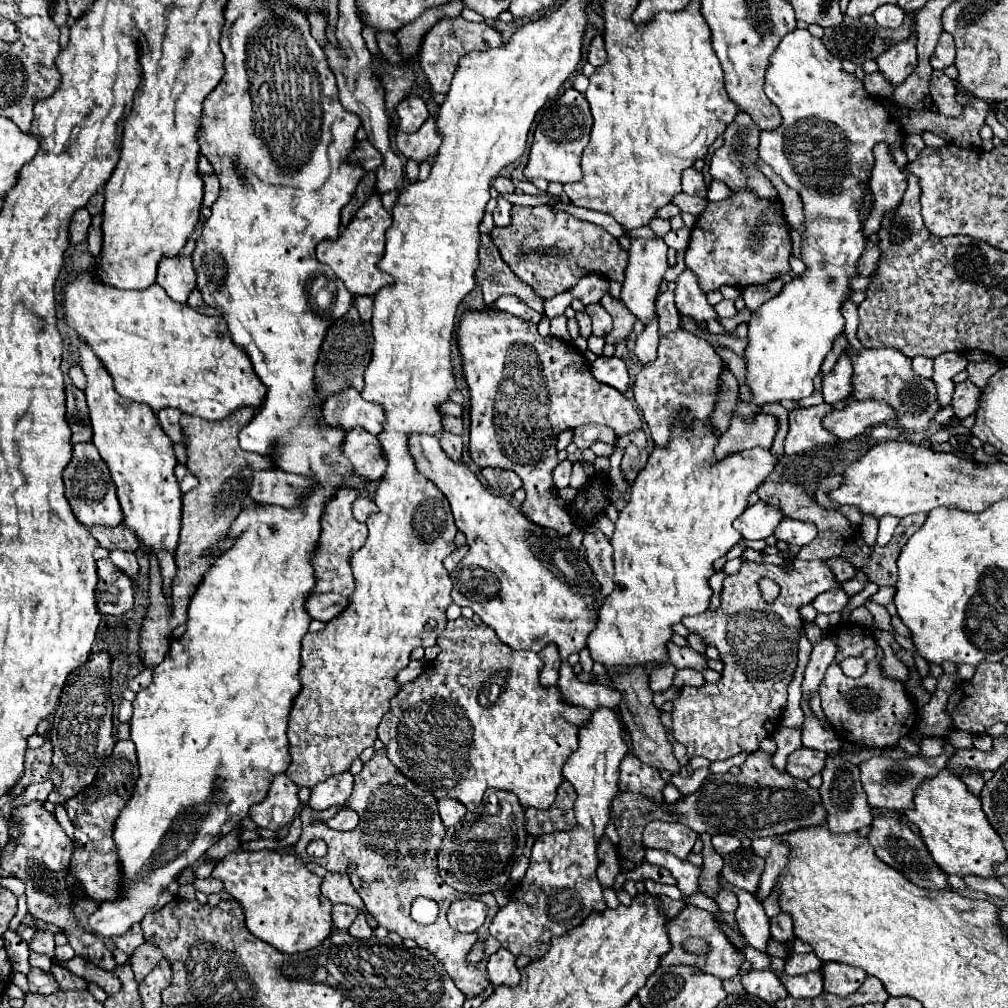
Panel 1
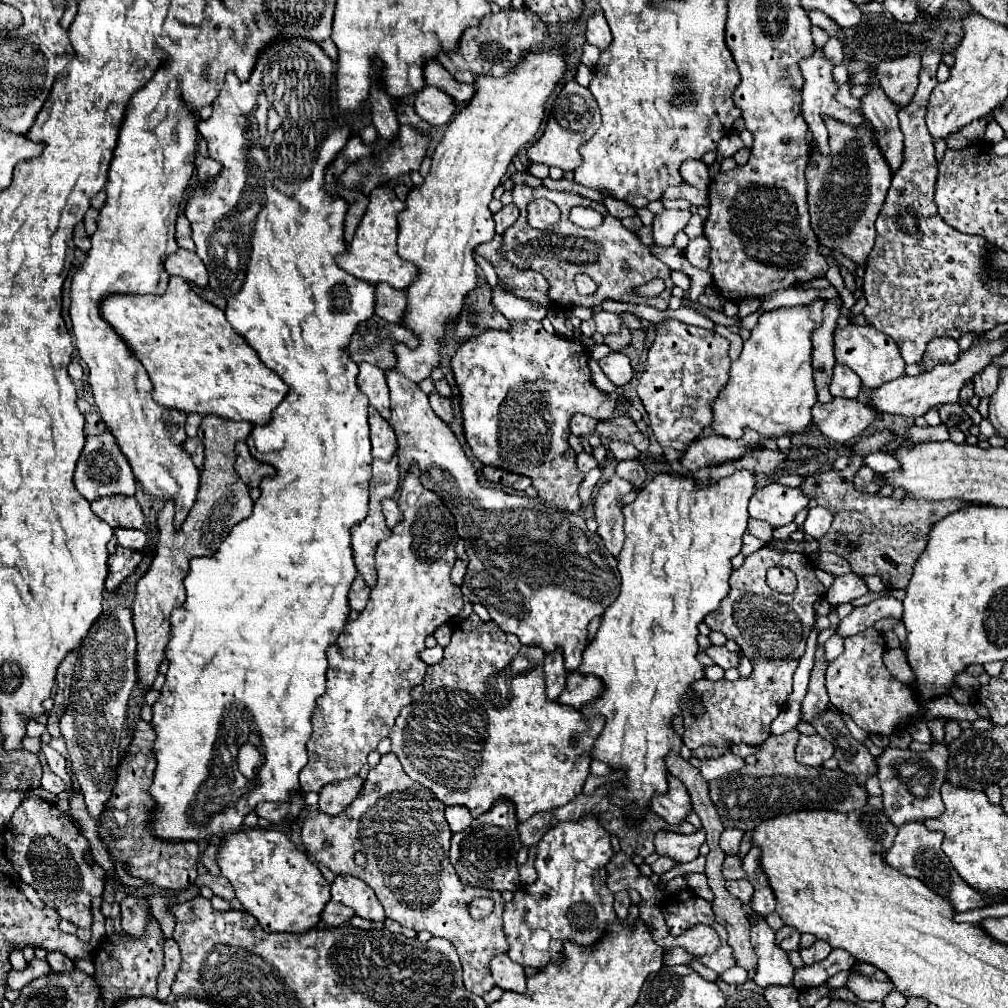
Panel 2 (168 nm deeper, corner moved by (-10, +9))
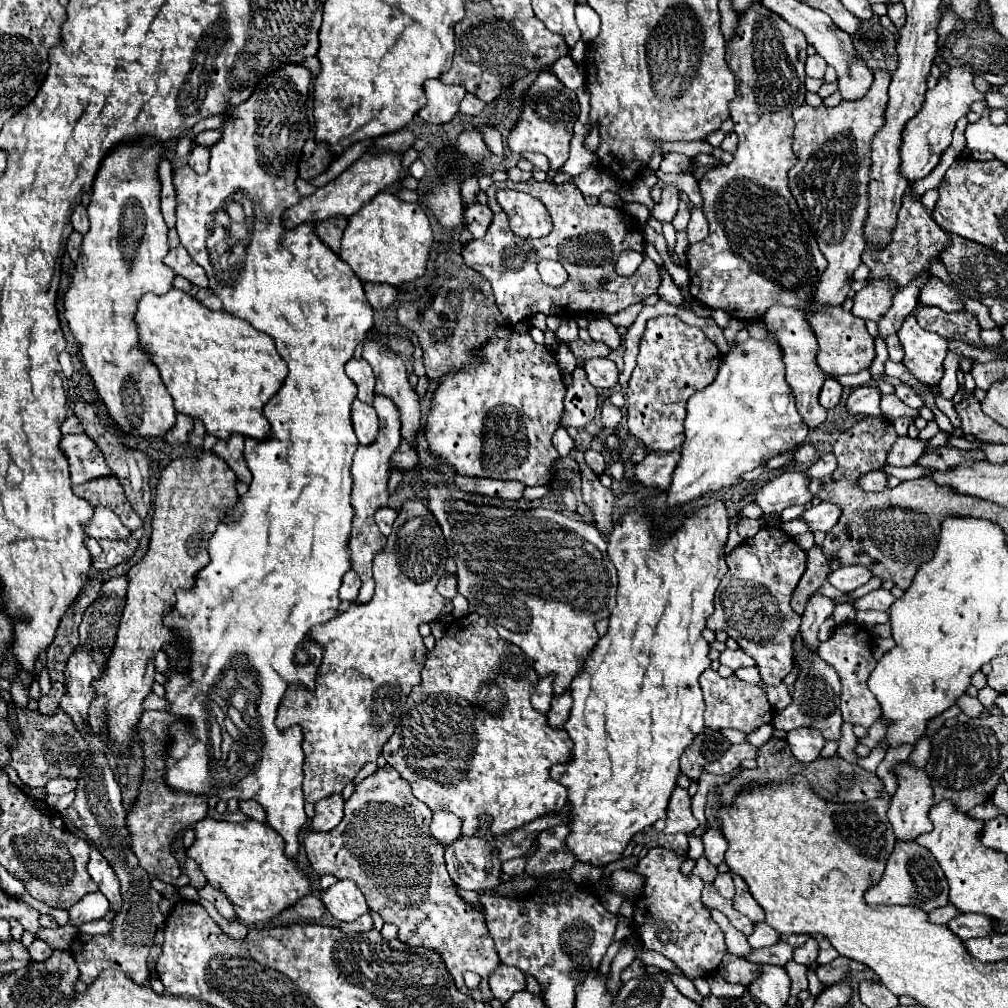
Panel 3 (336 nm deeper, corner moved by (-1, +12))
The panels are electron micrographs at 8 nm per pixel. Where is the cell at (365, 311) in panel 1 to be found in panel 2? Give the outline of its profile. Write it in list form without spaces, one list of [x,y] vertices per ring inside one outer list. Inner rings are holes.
[[[386,283],[376,285],[376,315],[378,317],[390,323],[398,323],[398,319],[404,313],[404,307],[406,307],[406,299],[402,291],[392,289]]]

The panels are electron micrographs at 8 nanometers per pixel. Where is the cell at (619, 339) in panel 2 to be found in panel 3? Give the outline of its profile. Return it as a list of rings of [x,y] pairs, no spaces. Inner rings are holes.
[[[573,340],[567,344],[569,350],[573,352],[575,358],[581,358],[581,360],[591,360],[591,358],[605,358],[611,350],[601,344],[601,342],[583,342],[583,340]]]

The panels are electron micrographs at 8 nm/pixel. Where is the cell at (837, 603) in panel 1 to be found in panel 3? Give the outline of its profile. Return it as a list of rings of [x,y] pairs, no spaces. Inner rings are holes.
[[[841,566],[839,570],[829,574],[829,582],[841,592],[853,592],[855,588],[869,582],[873,574],[865,566]]]

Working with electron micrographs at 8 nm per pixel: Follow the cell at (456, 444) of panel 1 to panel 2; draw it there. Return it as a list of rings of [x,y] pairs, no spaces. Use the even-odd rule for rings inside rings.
[[[432,393],[430,397],[430,407],[432,407],[432,411],[446,423],[446,425],[450,425],[452,421],[454,421],[454,411],[452,411],[452,403],[448,401],[448,399],[444,399],[444,397],[440,397],[438,393]]]

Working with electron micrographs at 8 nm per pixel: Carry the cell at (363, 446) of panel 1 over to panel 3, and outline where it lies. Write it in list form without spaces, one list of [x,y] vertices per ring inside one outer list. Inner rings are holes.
[[[355,398],[351,406],[351,420],[353,420],[353,428],[359,444],[367,446],[377,438],[379,422],[377,422],[377,412],[371,406],[365,406],[365,402]]]

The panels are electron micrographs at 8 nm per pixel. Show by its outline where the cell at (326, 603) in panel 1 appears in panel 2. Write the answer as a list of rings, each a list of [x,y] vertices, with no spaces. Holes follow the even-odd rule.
[[[356,577],[350,585],[350,591],[348,591],[348,603],[350,603],[350,609],[354,611],[362,611],[366,601],[368,601],[368,593],[370,593],[370,587],[364,583],[362,577]]]

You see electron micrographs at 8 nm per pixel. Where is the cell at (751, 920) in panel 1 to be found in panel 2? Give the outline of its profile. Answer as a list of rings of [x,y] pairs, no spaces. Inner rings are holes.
[[[752,911],[752,945],[754,945],[756,955],[758,955],[758,971],[756,971],[754,981],[760,987],[766,987],[766,985],[790,985],[792,983],[794,967],[790,965],[788,955],[782,953],[782,949],[778,949],[774,937],[776,937],[776,931],[766,923],[766,917],[758,917],[758,913]]]

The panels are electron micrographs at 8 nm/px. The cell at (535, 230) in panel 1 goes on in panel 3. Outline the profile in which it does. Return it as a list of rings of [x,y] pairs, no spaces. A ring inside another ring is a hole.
[[[493,182],[487,190],[487,206],[493,210],[493,222],[487,230],[487,234],[481,240],[471,240],[463,246],[461,256],[465,264],[479,274],[483,274],[485,280],[491,282],[493,294],[497,300],[497,308],[503,314],[507,322],[517,324],[521,320],[529,320],[537,312],[545,316],[559,316],[565,312],[573,314],[605,314],[611,316],[635,302],[641,302],[647,296],[657,294],[661,276],[657,264],[649,258],[643,256],[645,262],[631,274],[631,278],[615,274],[615,264],[617,258],[623,250],[635,250],[643,254],[643,234],[641,228],[629,224],[625,220],[625,214],[617,208],[609,208],[603,204],[587,206],[583,200],[583,194],[577,186],[573,184],[553,184],[553,182]],[[499,188],[509,188],[509,190],[519,190],[527,192],[543,202],[547,206],[551,218],[553,218],[553,230],[549,236],[539,238],[539,240],[525,240],[519,238],[511,232],[509,222],[505,218],[505,212],[495,200],[495,192]],[[537,188],[547,190],[547,194]],[[539,260],[557,260],[561,266],[569,272],[569,280],[561,288],[549,288],[541,280],[537,272]],[[599,280],[607,280],[605,288],[599,288]]]

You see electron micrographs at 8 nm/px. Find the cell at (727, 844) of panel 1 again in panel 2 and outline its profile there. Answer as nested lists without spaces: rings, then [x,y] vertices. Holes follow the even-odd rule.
[[[724,829],[724,833],[720,835],[720,847],[724,849],[726,855],[736,855],[740,849],[740,841],[744,837],[744,831],[738,829]]]

